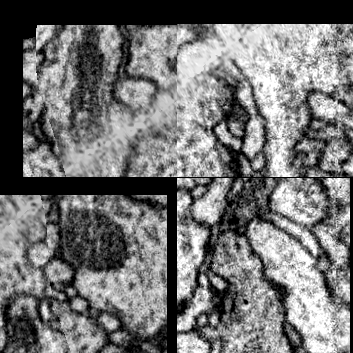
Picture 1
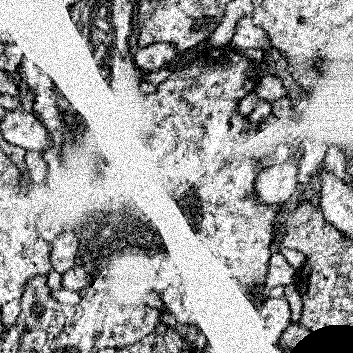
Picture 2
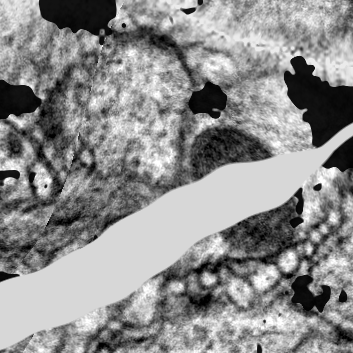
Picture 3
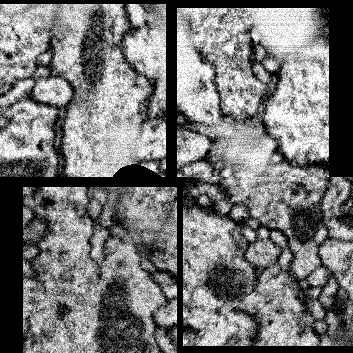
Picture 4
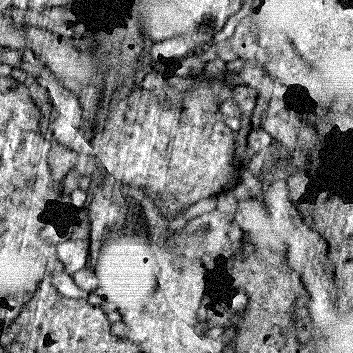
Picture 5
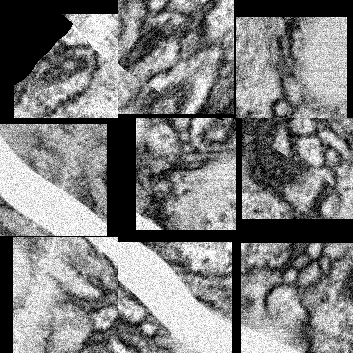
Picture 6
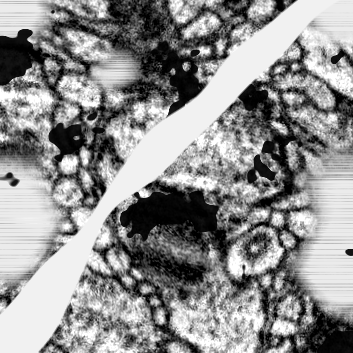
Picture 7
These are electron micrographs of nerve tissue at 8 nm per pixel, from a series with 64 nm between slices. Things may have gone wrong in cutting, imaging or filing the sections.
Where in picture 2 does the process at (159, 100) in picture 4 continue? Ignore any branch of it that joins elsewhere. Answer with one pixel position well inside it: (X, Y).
(10, 61)

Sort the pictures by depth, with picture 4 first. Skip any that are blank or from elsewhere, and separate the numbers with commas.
4, 1, 2, 3, 5, 7, 6

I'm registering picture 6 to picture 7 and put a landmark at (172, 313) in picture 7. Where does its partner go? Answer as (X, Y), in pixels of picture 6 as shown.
(269, 104)

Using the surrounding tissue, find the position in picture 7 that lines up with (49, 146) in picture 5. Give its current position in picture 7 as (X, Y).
(51, 99)

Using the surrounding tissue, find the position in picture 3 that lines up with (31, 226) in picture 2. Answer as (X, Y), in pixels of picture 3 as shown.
(238, 306)

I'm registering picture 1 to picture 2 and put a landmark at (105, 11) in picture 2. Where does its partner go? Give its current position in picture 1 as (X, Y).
(91, 43)

